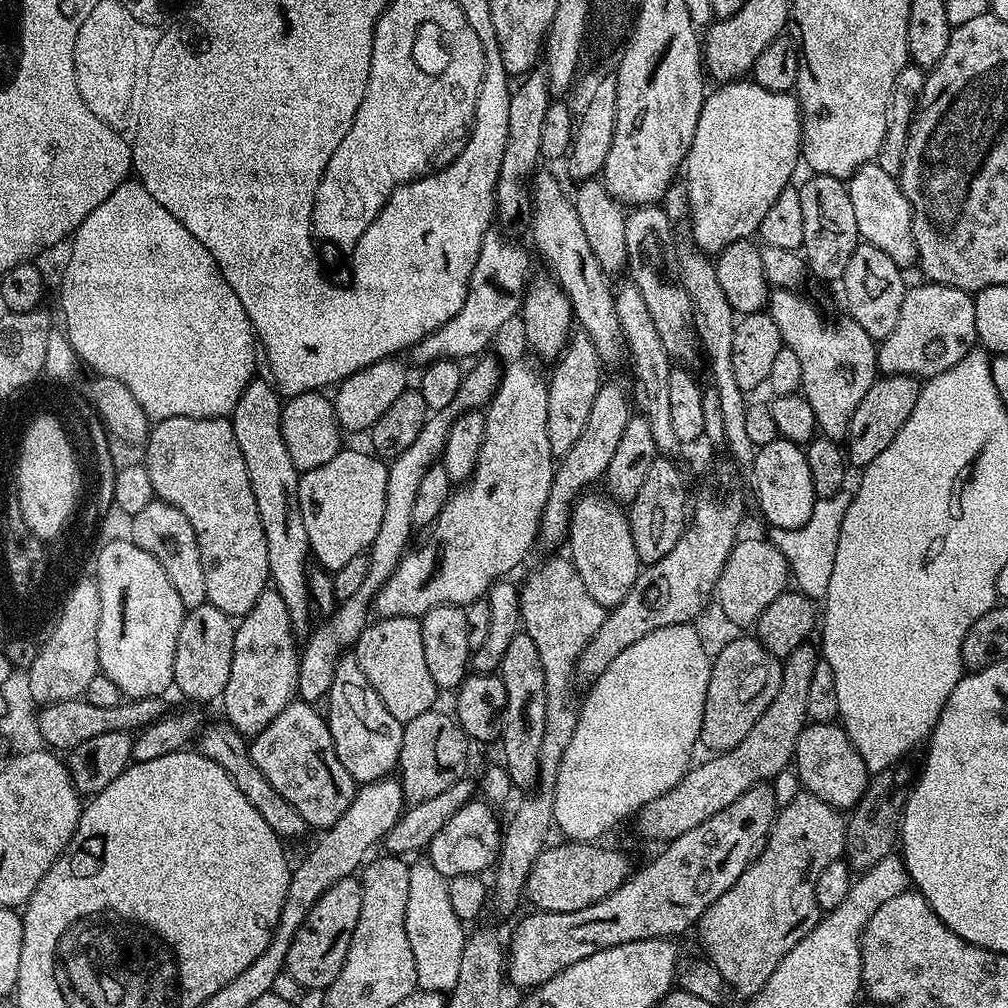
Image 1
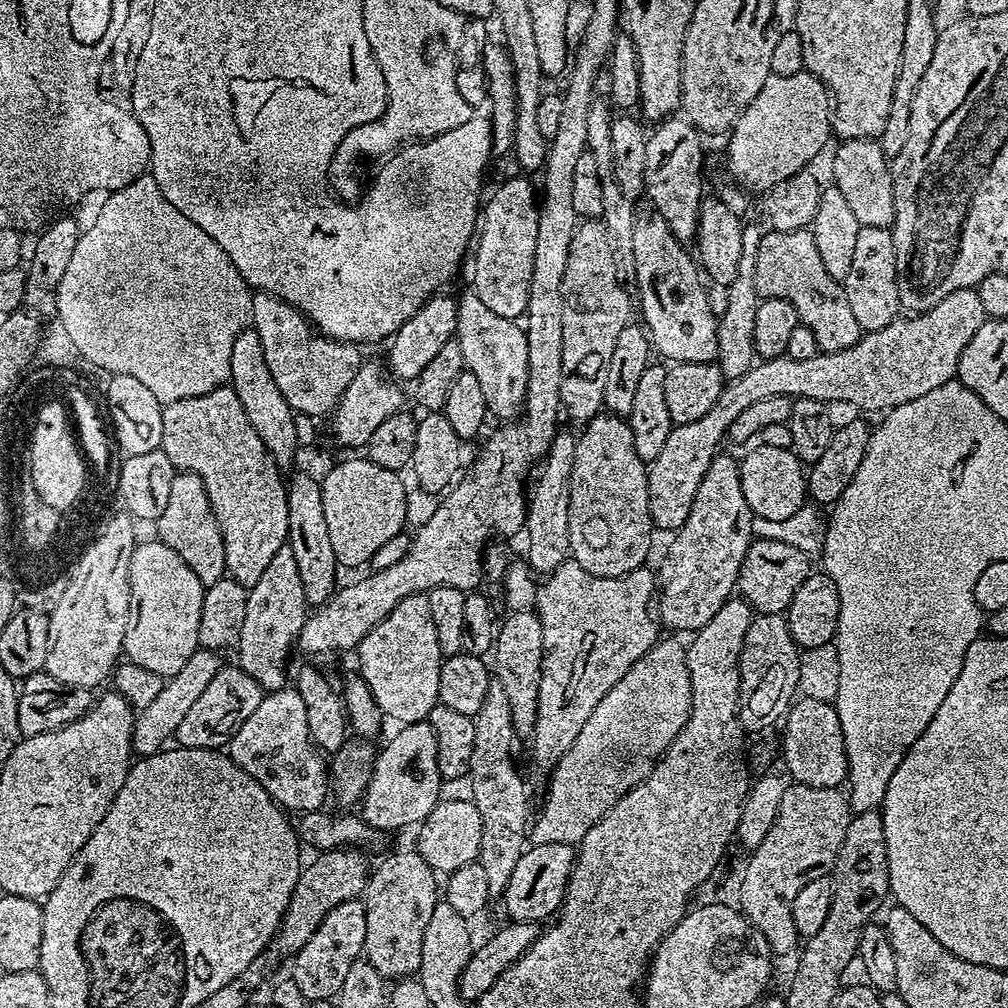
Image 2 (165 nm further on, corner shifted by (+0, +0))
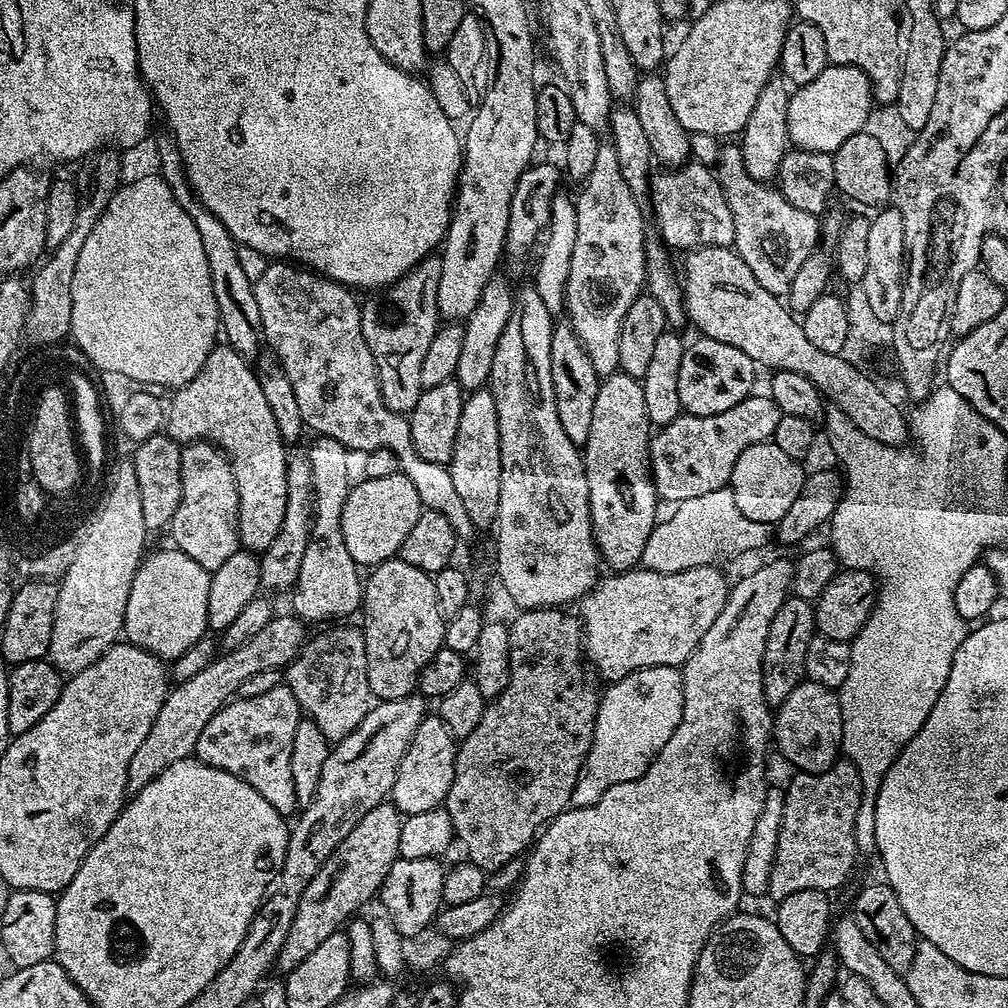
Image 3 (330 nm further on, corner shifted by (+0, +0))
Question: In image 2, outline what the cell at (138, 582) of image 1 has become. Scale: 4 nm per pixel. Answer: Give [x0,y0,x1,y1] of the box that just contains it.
[123,538,205,678]

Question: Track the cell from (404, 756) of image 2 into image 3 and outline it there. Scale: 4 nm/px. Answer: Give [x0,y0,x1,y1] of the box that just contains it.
[390,715,457,816]

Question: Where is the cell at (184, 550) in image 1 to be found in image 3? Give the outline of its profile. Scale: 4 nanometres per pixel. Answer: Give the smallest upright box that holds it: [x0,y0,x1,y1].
[170,440,241,572]

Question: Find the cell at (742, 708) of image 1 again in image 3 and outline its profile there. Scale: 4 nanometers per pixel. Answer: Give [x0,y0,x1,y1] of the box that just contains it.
[762,594,816,706]

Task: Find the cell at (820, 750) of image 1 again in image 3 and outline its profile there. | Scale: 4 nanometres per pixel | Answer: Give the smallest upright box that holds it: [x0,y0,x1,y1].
[771,679,842,772]

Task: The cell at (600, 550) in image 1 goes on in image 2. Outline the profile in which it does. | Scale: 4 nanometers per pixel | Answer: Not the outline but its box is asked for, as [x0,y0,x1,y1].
[570,414,654,576]

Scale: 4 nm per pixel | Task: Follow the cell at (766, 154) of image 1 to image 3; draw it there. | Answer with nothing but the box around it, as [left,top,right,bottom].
[788,63,874,154]

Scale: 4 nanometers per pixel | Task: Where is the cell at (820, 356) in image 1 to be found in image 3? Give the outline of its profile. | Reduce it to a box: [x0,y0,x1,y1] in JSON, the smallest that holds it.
[714,147,821,297]

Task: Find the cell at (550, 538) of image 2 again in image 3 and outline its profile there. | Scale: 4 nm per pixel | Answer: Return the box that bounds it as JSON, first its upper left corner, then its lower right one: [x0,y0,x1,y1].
[550,319,601,446]

